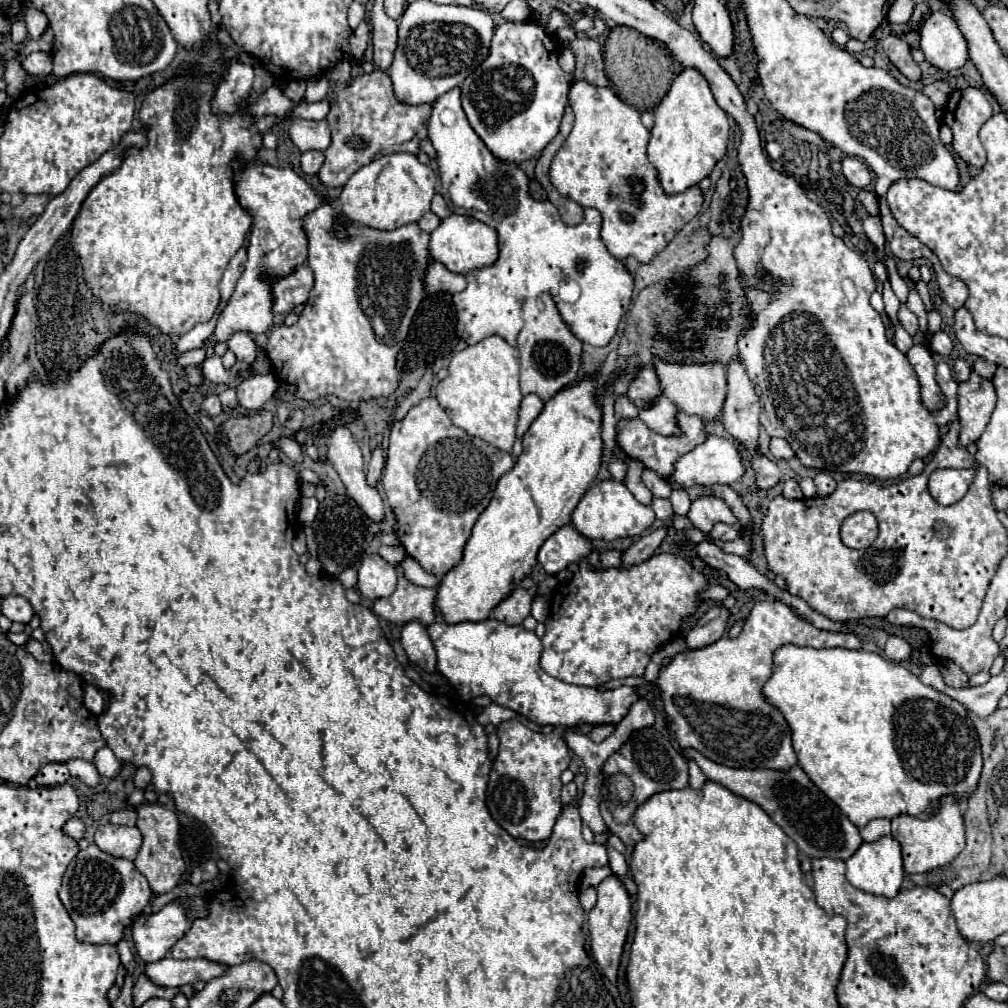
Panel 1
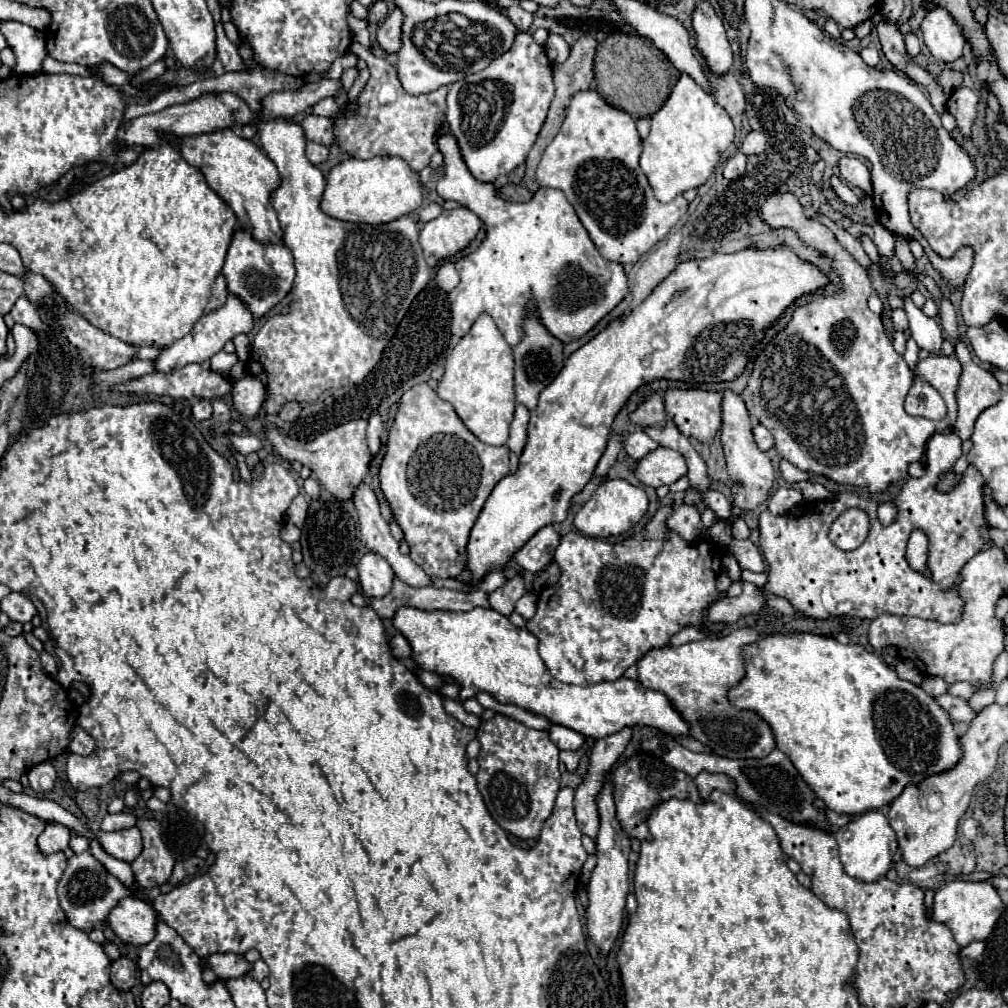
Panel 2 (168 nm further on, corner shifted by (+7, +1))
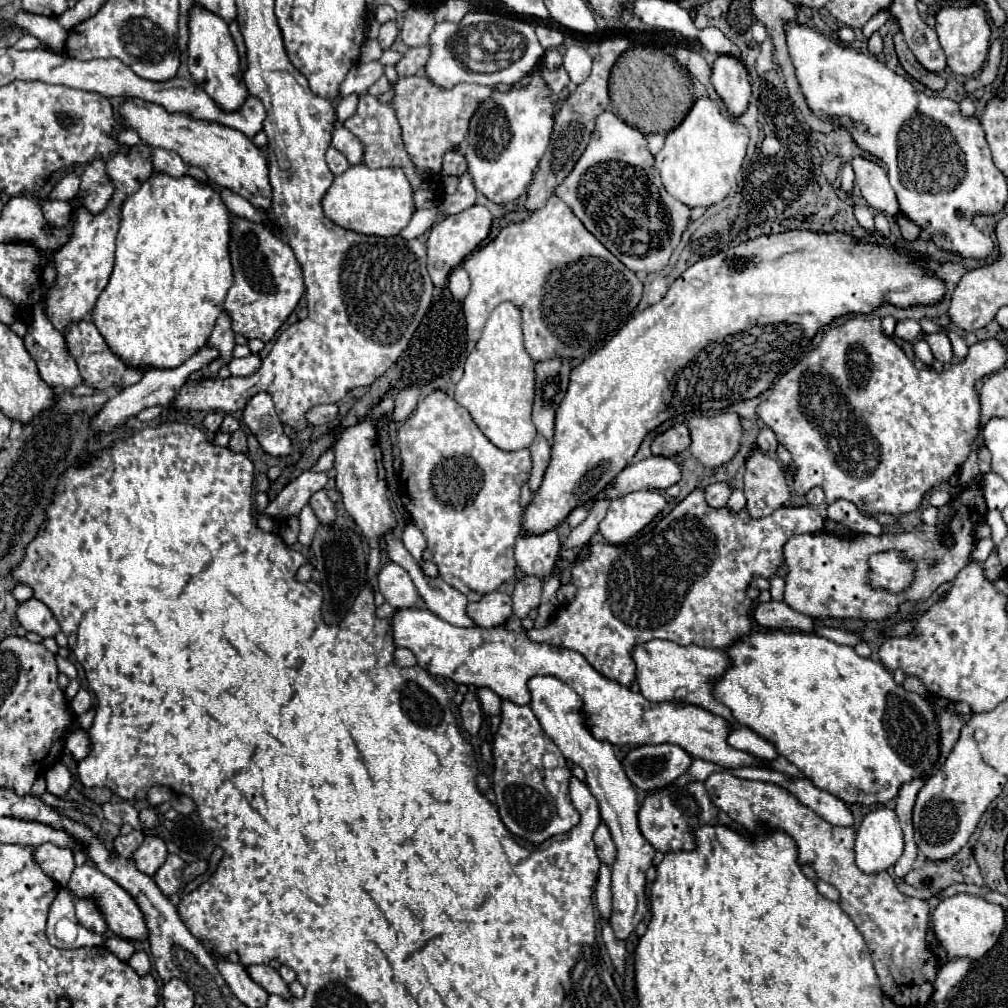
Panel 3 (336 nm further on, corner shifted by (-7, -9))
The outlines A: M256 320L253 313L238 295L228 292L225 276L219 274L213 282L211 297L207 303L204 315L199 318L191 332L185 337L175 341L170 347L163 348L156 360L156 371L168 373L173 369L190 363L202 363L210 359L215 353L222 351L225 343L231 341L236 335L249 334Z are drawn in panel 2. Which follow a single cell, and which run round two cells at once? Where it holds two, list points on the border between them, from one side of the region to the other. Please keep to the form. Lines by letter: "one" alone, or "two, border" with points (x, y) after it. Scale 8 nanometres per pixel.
A: two, border (228, 292), (220, 306), (204, 314)

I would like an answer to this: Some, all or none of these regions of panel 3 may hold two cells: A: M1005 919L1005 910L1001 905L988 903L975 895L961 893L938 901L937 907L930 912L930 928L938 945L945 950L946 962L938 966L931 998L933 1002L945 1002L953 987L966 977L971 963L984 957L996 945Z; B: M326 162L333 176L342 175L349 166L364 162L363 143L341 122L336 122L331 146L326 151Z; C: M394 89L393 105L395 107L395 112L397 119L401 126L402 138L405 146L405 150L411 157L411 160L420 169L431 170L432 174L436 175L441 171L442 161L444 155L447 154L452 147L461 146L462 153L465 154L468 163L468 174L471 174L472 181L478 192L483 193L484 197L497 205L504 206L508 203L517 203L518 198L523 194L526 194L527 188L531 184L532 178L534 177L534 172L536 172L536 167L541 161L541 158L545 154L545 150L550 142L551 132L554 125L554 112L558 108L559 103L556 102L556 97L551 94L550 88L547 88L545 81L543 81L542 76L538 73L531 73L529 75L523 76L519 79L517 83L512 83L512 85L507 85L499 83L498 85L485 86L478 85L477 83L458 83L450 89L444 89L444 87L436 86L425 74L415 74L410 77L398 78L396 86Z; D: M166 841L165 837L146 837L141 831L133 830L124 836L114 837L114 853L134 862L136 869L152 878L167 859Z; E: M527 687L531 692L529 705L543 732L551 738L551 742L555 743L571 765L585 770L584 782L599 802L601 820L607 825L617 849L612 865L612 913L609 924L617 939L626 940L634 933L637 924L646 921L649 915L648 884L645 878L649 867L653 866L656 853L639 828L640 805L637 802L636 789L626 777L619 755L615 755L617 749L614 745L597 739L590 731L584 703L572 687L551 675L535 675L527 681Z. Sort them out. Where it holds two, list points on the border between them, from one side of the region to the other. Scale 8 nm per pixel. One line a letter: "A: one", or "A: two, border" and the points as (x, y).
A: two, border (946, 960), (964, 957), (971, 962)
B: two, border (331, 146), (336, 148), (345, 157), (349, 165)
C: two, border (531, 74), (526, 85), (511, 87), (507, 91), (495, 90), (478, 105), (461, 145)
D: two, border (145, 836), (132, 854), (131, 858), (134, 861)
E: one

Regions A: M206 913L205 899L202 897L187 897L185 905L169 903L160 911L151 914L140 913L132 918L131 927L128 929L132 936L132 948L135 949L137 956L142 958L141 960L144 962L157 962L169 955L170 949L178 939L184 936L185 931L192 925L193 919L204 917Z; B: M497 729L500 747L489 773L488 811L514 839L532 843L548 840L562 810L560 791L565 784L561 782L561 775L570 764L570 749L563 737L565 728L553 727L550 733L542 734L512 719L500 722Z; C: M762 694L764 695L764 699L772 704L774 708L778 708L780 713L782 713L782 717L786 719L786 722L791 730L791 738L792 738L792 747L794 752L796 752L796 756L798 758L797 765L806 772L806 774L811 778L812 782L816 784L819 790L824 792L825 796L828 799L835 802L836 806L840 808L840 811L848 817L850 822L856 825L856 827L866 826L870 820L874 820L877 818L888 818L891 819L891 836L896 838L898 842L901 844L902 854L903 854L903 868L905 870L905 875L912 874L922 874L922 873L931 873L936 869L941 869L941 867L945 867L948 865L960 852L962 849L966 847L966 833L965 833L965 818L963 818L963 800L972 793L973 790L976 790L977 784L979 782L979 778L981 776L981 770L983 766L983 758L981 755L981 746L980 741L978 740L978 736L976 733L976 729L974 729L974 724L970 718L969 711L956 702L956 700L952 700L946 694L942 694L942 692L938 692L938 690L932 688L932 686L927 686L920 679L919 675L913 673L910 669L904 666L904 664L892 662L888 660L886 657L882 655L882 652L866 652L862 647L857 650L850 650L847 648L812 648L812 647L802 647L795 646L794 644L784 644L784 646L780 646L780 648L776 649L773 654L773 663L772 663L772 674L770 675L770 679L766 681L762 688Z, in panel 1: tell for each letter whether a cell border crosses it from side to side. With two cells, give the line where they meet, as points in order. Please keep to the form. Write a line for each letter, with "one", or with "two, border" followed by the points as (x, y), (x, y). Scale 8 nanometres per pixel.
A: one
B: one
C: two, border (962, 800), (948, 793), (938, 799), (936, 809), (927, 817), (900, 813), (891, 819)

